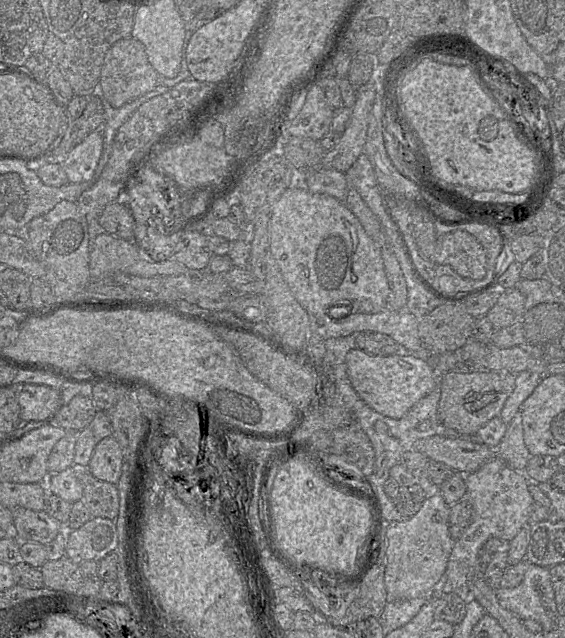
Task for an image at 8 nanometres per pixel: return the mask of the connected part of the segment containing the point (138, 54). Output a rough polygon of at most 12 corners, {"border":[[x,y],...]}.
{"border":[[115,42],[101,68],[98,93],[119,108],[153,90],[193,80],[185,55],[172,79],[155,71],[144,46]]}

